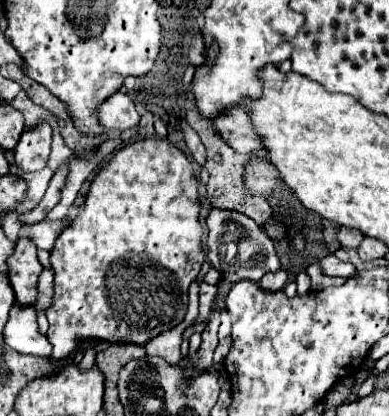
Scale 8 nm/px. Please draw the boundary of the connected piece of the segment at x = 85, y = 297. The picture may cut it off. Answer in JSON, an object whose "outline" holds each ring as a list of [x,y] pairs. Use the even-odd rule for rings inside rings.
{"outline":[[[143,139],[143,141],[135,141],[125,145],[123,149],[119,149],[111,161],[107,161],[95,175],[89,195],[85,199],[85,205],[79,209],[79,215],[75,217],[75,221],[59,235],[59,239],[55,241],[55,247],[51,251],[51,265],[53,265],[53,273],[55,273],[55,295],[53,295],[53,305],[49,307],[49,311],[45,313],[49,319],[49,331],[47,331],[47,339],[53,347],[51,355],[47,357],[53,363],[53,369],[47,371],[55,373],[59,371],[71,357],[73,351],[77,351],[81,345],[91,343],[91,341],[107,341],[107,343],[135,343],[135,345],[145,345],[149,339],[173,329],[175,325],[179,325],[187,313],[187,291],[189,285],[197,279],[203,263],[205,263],[205,255],[203,255],[203,225],[199,223],[199,189],[197,189],[197,179],[195,179],[195,171],[191,161],[169,141],[165,139]]]}

